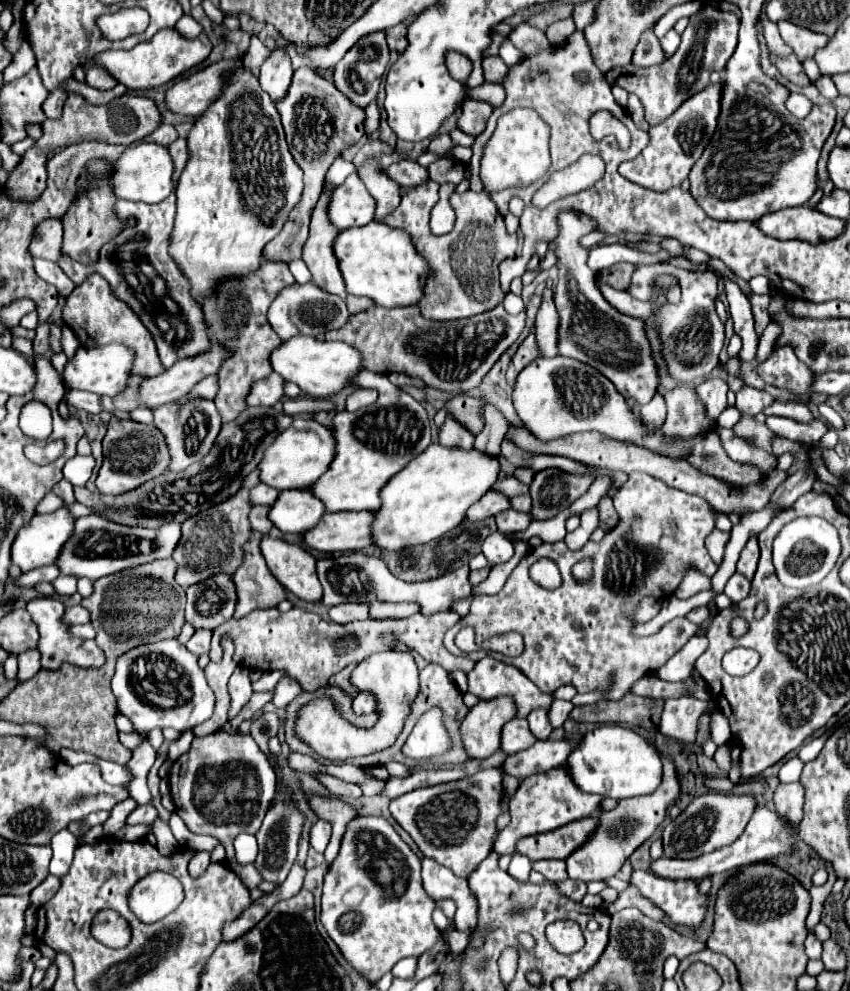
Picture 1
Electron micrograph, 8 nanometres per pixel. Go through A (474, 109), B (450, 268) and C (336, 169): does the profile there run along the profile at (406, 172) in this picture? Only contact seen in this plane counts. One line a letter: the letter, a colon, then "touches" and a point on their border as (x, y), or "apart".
A: apart
B: touches (417, 185)
C: apart

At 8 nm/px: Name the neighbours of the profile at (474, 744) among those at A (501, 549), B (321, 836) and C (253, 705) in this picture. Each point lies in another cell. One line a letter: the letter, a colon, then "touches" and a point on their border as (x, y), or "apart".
A: apart
B: apart
C: apart

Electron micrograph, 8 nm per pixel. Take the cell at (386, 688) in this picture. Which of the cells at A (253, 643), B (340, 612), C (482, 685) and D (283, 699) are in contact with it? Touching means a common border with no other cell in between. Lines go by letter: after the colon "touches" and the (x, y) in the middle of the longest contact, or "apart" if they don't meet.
A: touches (375, 653)
B: apart
C: apart
D: apart

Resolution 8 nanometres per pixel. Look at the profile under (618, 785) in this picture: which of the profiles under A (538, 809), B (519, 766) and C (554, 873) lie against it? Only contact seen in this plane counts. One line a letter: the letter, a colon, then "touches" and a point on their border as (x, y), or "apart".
A: touches (578, 786)
B: touches (573, 751)
C: apart

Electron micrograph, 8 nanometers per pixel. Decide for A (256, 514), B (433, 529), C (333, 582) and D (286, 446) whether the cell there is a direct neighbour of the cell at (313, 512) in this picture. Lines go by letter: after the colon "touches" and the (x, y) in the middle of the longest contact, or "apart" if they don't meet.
A: touches (269, 516)
B: apart
C: apart
D: touches (295, 488)

